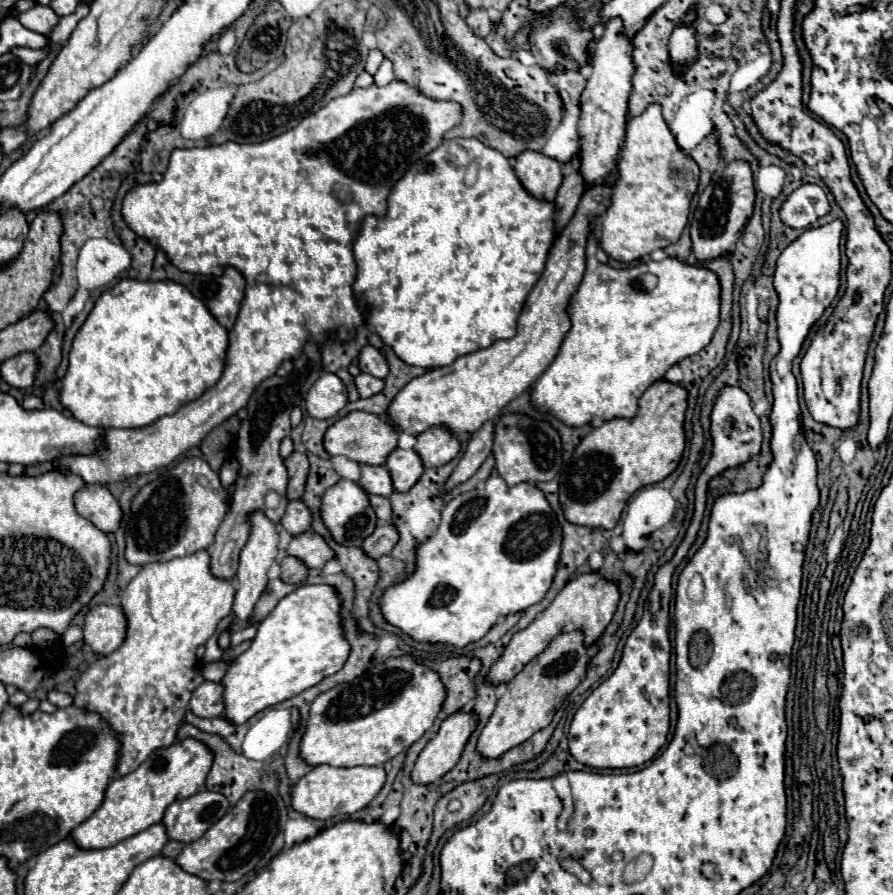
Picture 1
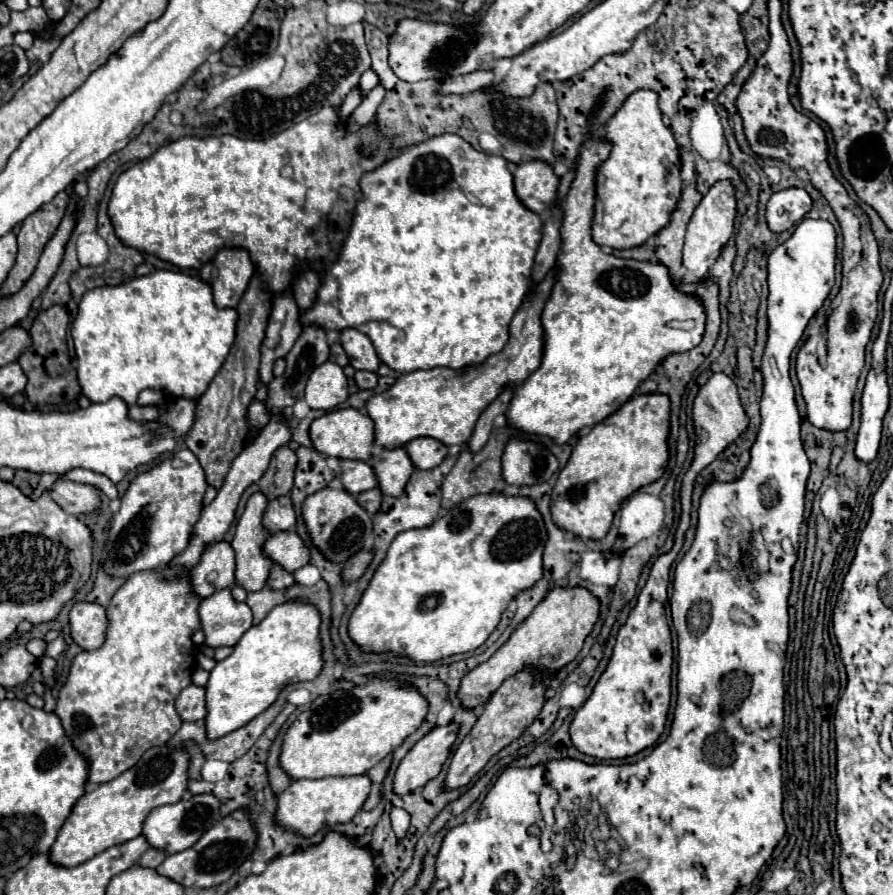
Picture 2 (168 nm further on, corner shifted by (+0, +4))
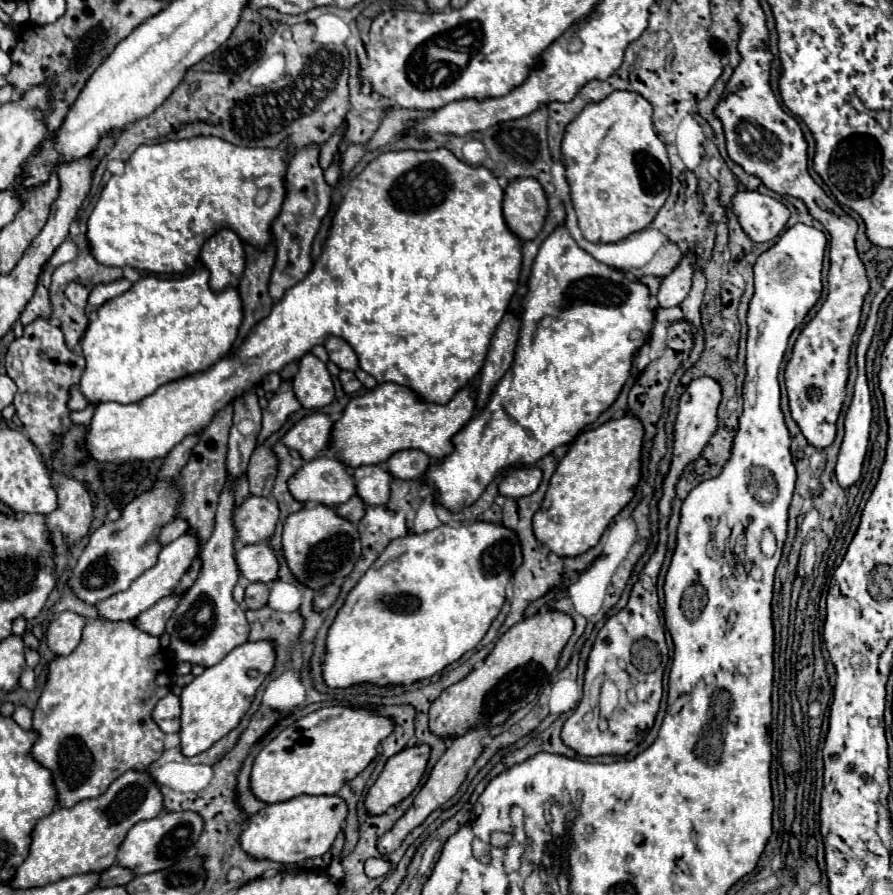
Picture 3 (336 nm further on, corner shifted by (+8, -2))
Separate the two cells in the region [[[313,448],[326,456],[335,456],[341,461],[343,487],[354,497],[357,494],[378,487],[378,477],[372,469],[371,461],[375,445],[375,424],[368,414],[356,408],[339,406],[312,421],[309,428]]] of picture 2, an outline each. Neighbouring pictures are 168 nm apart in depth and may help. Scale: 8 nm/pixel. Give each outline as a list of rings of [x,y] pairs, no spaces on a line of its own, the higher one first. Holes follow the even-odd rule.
[[[339,406],[312,421],[309,428],[313,448],[326,456],[335,456],[339,460],[361,460],[371,463],[375,445],[375,424],[368,414],[356,408]]]
[[[341,460],[343,487],[354,497],[357,494],[378,487],[378,477],[372,469],[371,463],[361,460]]]

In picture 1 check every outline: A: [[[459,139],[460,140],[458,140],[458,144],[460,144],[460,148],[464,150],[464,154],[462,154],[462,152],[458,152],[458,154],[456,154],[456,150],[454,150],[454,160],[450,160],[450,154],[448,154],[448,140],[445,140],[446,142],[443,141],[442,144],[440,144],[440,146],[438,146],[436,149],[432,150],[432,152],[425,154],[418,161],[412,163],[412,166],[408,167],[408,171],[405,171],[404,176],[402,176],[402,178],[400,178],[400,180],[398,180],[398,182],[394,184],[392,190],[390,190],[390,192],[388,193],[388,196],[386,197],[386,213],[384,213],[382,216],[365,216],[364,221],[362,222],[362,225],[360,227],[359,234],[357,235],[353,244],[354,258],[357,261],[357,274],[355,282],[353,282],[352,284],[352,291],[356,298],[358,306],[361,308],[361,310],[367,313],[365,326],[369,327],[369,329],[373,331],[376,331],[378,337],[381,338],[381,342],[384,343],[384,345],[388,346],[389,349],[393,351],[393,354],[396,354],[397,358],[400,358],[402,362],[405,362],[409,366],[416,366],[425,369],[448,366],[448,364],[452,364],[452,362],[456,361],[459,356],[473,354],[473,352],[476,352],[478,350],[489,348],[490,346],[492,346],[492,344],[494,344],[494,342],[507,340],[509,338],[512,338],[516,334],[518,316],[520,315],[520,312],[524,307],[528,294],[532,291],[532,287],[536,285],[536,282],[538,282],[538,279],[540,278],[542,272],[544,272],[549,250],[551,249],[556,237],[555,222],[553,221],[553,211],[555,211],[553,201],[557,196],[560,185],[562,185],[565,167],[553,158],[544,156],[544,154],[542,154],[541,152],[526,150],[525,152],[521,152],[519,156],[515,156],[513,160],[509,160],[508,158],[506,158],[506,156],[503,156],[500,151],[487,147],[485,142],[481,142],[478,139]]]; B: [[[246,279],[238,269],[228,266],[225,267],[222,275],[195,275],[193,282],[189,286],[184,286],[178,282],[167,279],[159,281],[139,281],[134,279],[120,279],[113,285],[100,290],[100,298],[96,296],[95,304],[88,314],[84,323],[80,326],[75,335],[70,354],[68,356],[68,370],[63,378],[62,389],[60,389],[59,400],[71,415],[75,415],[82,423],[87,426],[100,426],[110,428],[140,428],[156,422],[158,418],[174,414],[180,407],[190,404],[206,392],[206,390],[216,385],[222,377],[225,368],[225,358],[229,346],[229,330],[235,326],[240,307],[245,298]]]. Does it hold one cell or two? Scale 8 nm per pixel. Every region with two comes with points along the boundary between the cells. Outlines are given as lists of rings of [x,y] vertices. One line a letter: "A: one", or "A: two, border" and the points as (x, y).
A: two, border (512, 160), (513, 172), (521, 185), (538, 199), (552, 202)
B: two, border (188, 286), (188, 289), (228, 330)

